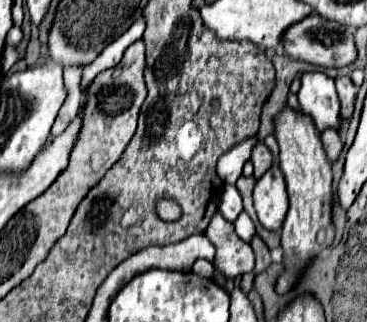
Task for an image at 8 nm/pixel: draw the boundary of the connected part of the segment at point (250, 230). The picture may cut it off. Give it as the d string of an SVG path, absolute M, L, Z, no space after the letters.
M242 210L242 212L238 214L234 226L236 226L236 234L238 234L240 238L246 238L246 242L250 242L252 234L254 234L254 224L252 224L250 216L246 214L246 210Z

